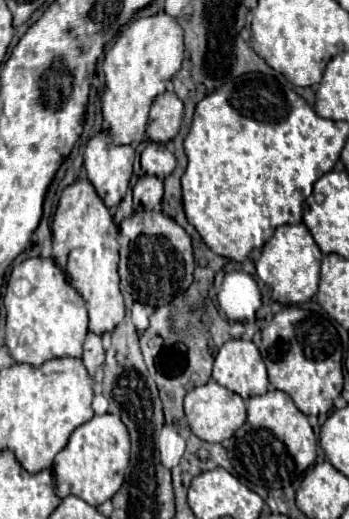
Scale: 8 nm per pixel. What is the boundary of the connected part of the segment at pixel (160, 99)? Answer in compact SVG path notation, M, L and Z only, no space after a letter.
M166 91L158 95L150 109L150 119L146 127L148 139L156 143L172 141L180 131L182 115L184 115L184 105L176 93Z

